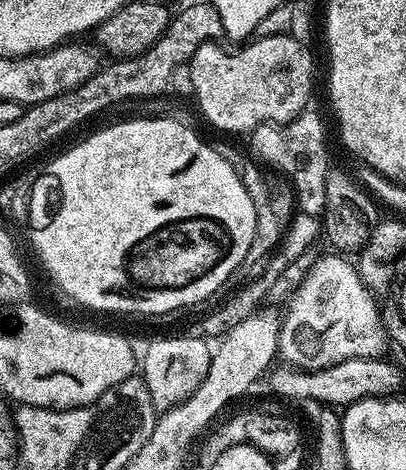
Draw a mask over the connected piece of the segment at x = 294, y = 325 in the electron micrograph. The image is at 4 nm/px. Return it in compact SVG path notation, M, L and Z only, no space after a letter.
M341 254L322 255L288 301L289 310L284 312L281 323L279 349L280 359L286 365L323 368L351 358L382 355L387 337L381 325L378 301L367 287L362 273L345 260L348 259Z

